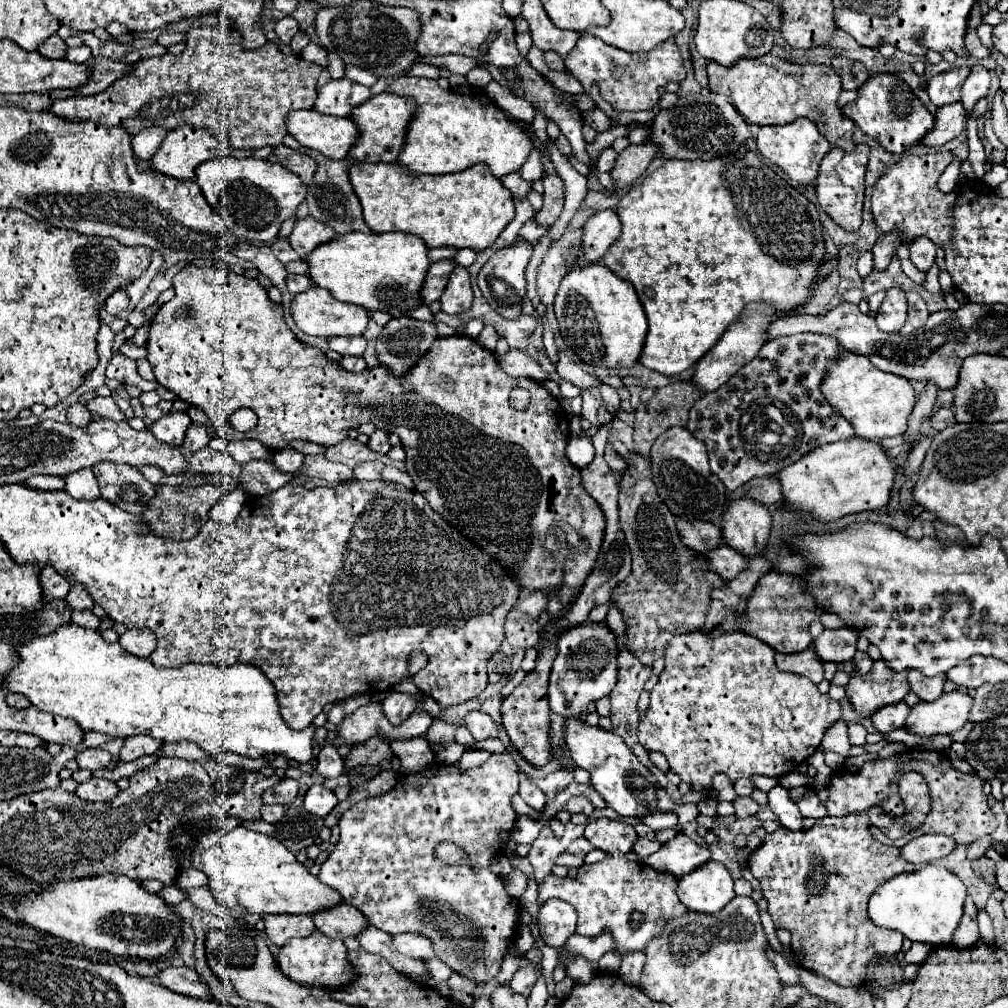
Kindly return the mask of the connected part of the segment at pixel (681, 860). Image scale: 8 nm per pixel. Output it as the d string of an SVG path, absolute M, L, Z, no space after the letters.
M677 833L657 853L649 855L645 863L649 867L655 867L655 871L683 877L695 871L699 865L703 865L709 859L711 859L711 853L707 847L701 847L695 841L691 841L687 835Z

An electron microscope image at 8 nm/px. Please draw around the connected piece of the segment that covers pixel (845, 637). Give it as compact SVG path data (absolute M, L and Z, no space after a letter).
M825 629L819 637L813 639L815 653L821 661L843 663L851 659L857 651L857 635L851 629Z

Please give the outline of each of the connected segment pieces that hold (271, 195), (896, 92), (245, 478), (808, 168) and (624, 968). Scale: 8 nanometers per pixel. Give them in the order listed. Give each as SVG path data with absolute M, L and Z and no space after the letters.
M217 157L205 161L195 169L195 179L207 203L225 217L231 233L255 243L273 243L281 223L295 215L307 193L307 187L303 187L295 173L287 171L279 163L253 157Z
M889 73L871 75L857 91L859 99L855 99L855 103L847 103L843 107L843 115L853 119L865 135L875 139L889 153L903 153L905 147L919 143L923 135L933 129L933 115L923 107L901 77Z
M253 459L253 461L241 465L239 485L243 487L245 495L259 497L259 495L271 493L271 491L287 485L289 481L293 481L293 475L279 471L273 461Z
M799 117L787 125L761 127L757 133L757 147L763 153L763 157L767 157L771 163L779 165L793 181L799 181L799 183L815 181L815 175L819 171L819 163L827 155L827 151L831 149L829 141L817 131L815 123L805 117Z
M629 951L623 955L623 961L621 961L621 969L619 969L619 977L625 981L625 983L631 983L631 985L637 985L639 983L639 975L641 975L641 969L643 969L643 951Z

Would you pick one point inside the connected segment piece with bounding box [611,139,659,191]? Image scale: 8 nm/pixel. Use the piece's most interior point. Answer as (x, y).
(635, 160)

